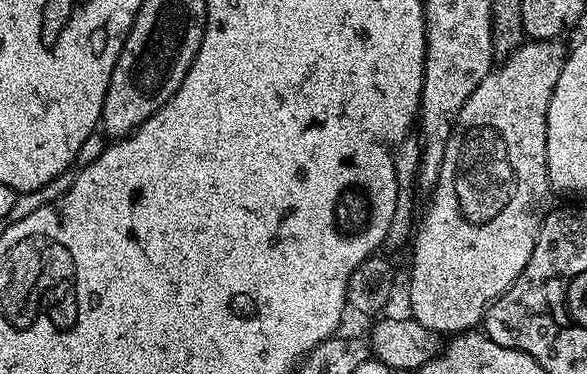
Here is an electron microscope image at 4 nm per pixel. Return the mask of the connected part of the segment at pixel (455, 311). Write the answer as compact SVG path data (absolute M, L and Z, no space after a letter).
M536 40L526 41L507 61L500 63L496 68L489 71L489 74L481 81L479 88L475 88L475 92L471 92L471 96L467 100L467 104L463 104L463 108L457 114L457 119L453 121L453 131L451 136L447 140L447 148L443 152L443 164L439 168L439 180L432 188L431 193L428 195L429 207L425 210L425 215L420 215L419 224L421 220L421 227L416 227L415 233L411 238L411 247L413 246L413 267L409 270L409 310L408 313L419 324L423 324L423 328L428 330L436 330L438 334L442 336L456 336L462 332L469 332L474 329L473 326L482 321L485 317L485 310L491 303L497 299L500 294L509 287L509 285L516 280L519 276L519 272L525 270L527 260L531 260L531 252L535 248L535 240L539 236L541 231L541 222L545 218L547 213L547 207L550 205L549 194L551 195L551 187L549 185L549 173L547 172L547 108L551 104L551 92L555 92L555 84L559 84L559 72L563 72L563 64L567 57L566 47L561 47L562 43L557 40L550 40L548 42L538 42Z

